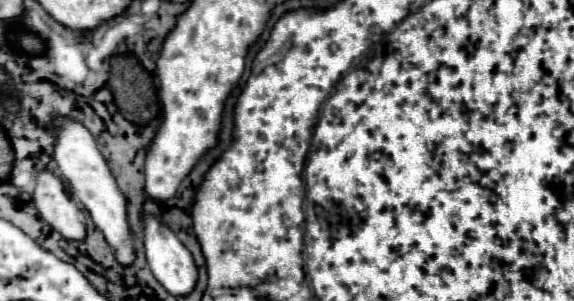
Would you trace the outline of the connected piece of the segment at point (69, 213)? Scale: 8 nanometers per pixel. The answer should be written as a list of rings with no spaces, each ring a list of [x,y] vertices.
[[[41,170],[35,180],[33,202],[39,214],[67,240],[83,240],[83,212],[71,200],[61,178],[51,170]]]

